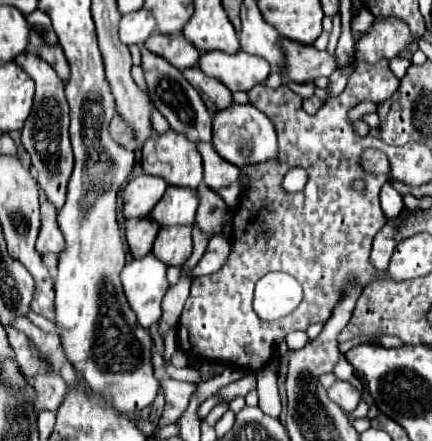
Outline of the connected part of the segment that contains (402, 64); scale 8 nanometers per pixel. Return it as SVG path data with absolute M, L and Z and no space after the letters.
M400 56L395 57L390 61L390 69L392 69L392 73L400 79L402 75L406 74L408 67L411 65L411 62L405 58L401 58Z

